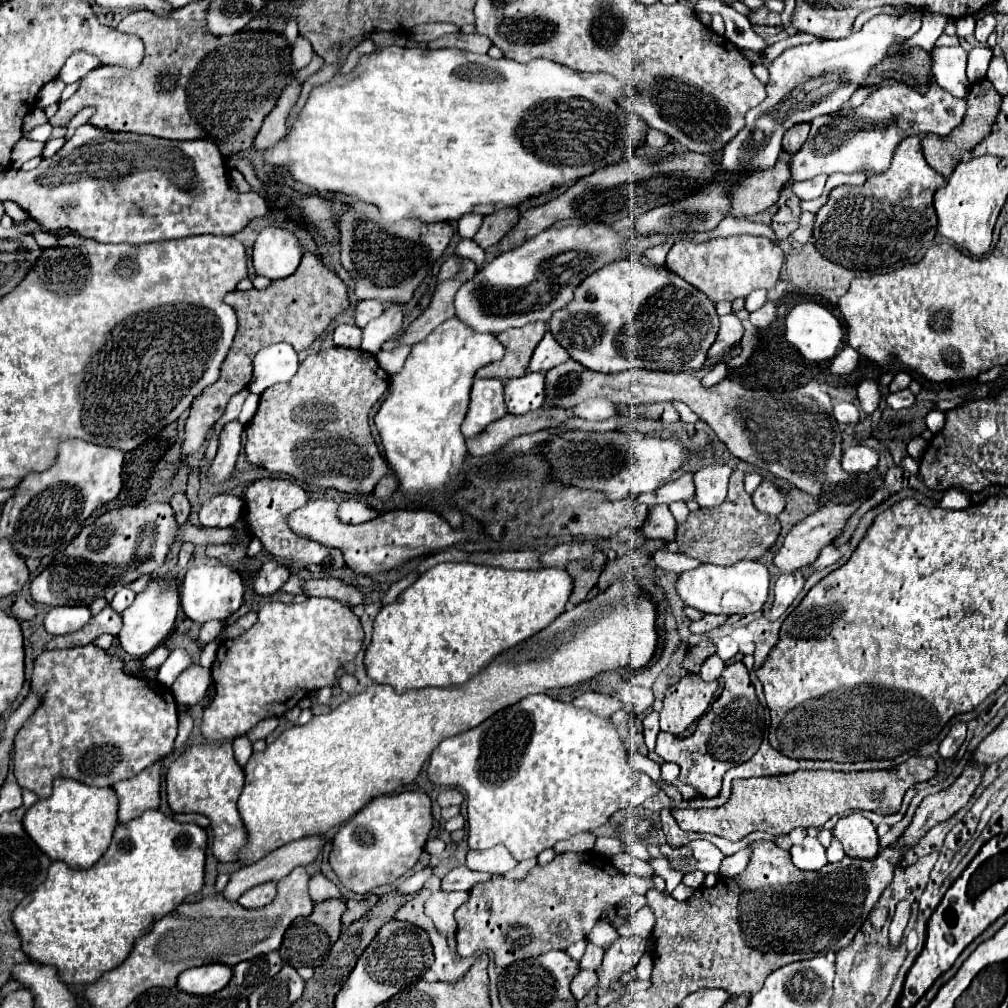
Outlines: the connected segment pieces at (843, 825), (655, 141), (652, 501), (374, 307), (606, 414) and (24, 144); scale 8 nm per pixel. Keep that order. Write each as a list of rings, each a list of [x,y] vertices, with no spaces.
[[[850,813],[842,817],[834,825],[832,833],[844,845],[848,857],[874,859],[880,851],[876,827],[862,813]]]
[[[648,129],[648,133],[646,133],[646,143],[656,147],[656,149],[662,149],[664,145],[668,145],[668,141],[672,141],[672,137],[668,139],[666,133],[660,133],[656,129]]]
[[[684,473],[680,479],[662,485],[656,493],[639,495],[637,499],[644,505],[656,505],[656,503],[690,501],[692,497],[694,497],[694,481],[692,481],[692,473]]]
[[[368,299],[368,301],[360,301],[356,311],[354,311],[354,319],[356,319],[356,325],[358,327],[364,327],[368,325],[372,319],[380,317],[384,311],[384,305],[380,301],[374,301],[374,299]]]
[[[602,397],[602,399],[582,401],[580,405],[574,405],[570,411],[574,417],[582,417],[588,421],[602,421],[602,419],[610,419],[616,415],[616,405]]]
[[[22,137],[22,139],[14,145],[14,149],[12,149],[12,167],[14,167],[14,169],[20,169],[22,163],[26,163],[28,159],[42,155],[42,149],[44,149],[44,143],[30,141],[30,139]]]

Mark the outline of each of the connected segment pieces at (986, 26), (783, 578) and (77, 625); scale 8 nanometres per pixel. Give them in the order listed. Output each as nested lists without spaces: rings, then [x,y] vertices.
[[[988,14],[986,17],[982,17],[982,19],[976,21],[974,37],[976,37],[980,43],[986,43],[986,39],[988,39],[988,35],[994,31],[994,27],[996,27],[995,16],[993,14]]]
[[[792,571],[792,573],[780,575],[774,585],[774,603],[772,603],[768,619],[776,621],[790,607],[790,603],[796,599],[796,595],[802,591],[802,587],[804,587],[802,571]]]
[[[52,607],[44,619],[44,627],[50,635],[68,635],[82,629],[90,617],[88,607]]]

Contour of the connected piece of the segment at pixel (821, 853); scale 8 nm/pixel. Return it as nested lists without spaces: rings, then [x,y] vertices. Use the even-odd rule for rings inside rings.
[[[806,835],[800,845],[794,845],[790,849],[790,855],[792,863],[802,871],[818,871],[828,863],[826,849],[820,845],[818,837],[814,835]]]

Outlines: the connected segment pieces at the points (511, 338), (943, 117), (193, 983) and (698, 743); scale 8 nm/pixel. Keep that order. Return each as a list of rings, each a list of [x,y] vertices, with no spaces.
[[[528,323],[524,327],[508,329],[500,333],[498,341],[506,347],[504,359],[478,369],[476,377],[494,377],[506,381],[512,377],[526,375],[526,367],[532,357],[532,351],[540,343],[544,333],[546,333],[544,323]]]
[[[932,73],[928,79],[928,91],[924,95],[920,95],[914,87],[908,85],[878,87],[864,99],[860,107],[846,105],[846,109],[840,109],[840,113],[820,115],[812,121],[812,129],[806,143],[798,153],[794,153],[792,159],[792,181],[804,181],[816,175],[832,175],[832,173],[858,173],[858,171],[866,175],[884,173],[890,167],[890,161],[900,141],[904,141],[910,135],[928,135],[928,133],[948,137],[952,129],[956,129],[962,123],[964,115],[966,115],[966,99],[954,97],[946,89],[942,89]]]
[[[210,963],[204,967],[192,967],[178,977],[178,987],[194,995],[212,995],[228,985],[232,967],[224,963]]]
[[[736,661],[728,665],[722,673],[722,683],[724,685],[718,699],[710,705],[710,711],[698,721],[696,731],[690,737],[678,739],[676,735],[660,733],[656,741],[656,753],[664,761],[676,763],[680,767],[680,779],[688,785],[694,785],[700,797],[716,797],[720,793],[724,773],[730,767],[748,761],[752,753],[756,753],[766,727],[764,707],[756,697],[744,663]]]

